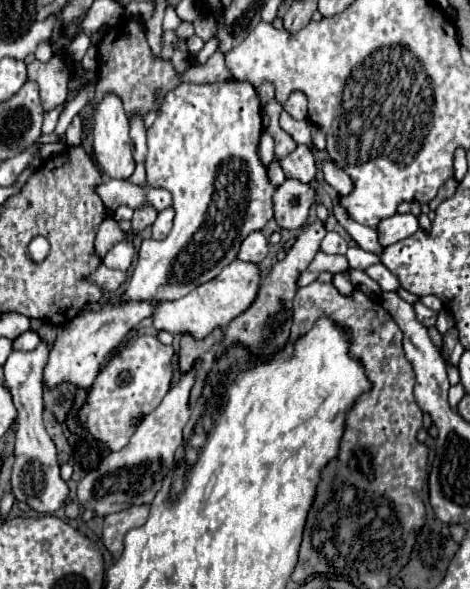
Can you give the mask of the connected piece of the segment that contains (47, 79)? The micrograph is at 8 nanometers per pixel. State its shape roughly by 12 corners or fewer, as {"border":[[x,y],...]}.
{"border":[[65,55],[27,65],[43,109],[65,103],[71,69]]}

